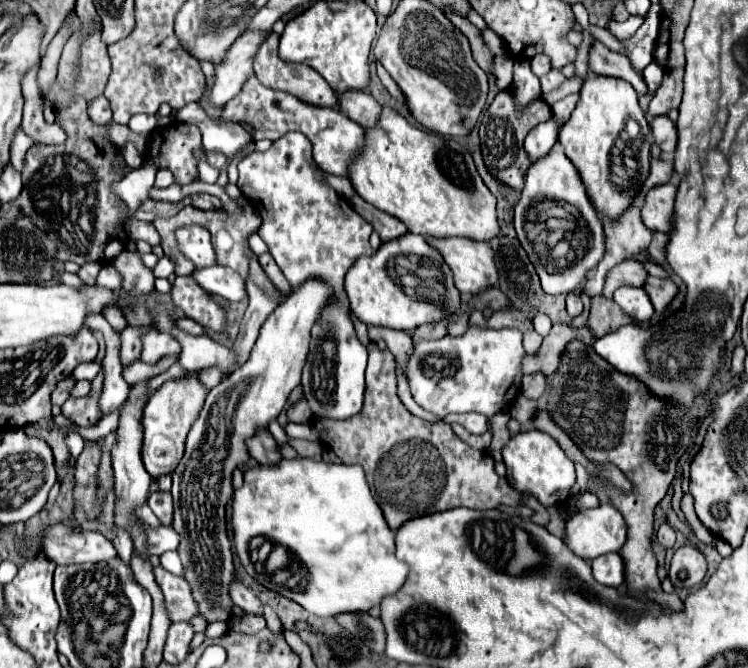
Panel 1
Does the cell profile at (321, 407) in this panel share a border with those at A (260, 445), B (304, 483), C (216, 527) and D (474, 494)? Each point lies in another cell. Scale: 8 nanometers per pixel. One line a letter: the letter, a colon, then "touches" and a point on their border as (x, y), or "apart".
A: apart
B: apart
C: touches (311, 338)
D: touches (364, 394)

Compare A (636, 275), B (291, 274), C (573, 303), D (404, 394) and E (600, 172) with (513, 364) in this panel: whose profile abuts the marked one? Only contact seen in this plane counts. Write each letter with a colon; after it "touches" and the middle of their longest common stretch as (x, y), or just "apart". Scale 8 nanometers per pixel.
A: apart
B: apart
C: apart
D: touches (416, 401)
E: apart

